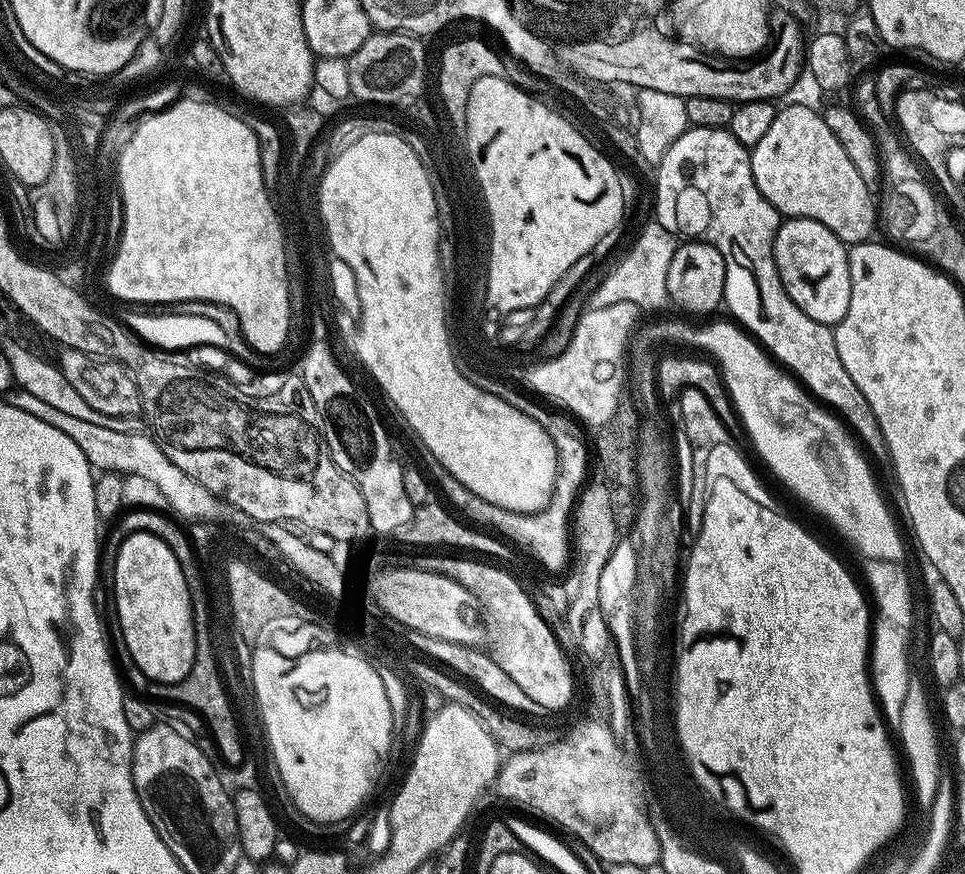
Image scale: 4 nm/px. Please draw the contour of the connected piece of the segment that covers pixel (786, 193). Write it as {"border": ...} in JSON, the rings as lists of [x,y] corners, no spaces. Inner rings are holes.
{"border":[[[792,104],[789,108],[781,107],[774,118],[774,126],[751,150],[752,177],[758,190],[776,208],[784,218],[799,218],[822,222],[822,226],[843,240],[845,245],[865,243],[872,231],[878,228],[878,204],[872,195],[873,189],[862,182],[862,174],[854,170],[854,162],[846,158],[846,150],[834,138],[830,126],[826,126],[823,115],[819,111],[807,108],[804,104]]]}

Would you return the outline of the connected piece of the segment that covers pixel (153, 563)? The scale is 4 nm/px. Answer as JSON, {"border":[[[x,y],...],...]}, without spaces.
{"border":[[[132,532],[119,541],[116,565],[112,568],[112,592],[116,595],[114,618],[120,624],[122,638],[126,642],[127,659],[153,685],[177,684],[190,674],[195,658],[195,622],[193,620],[194,594],[187,586],[178,566],[178,558],[162,538],[149,532]]]}

